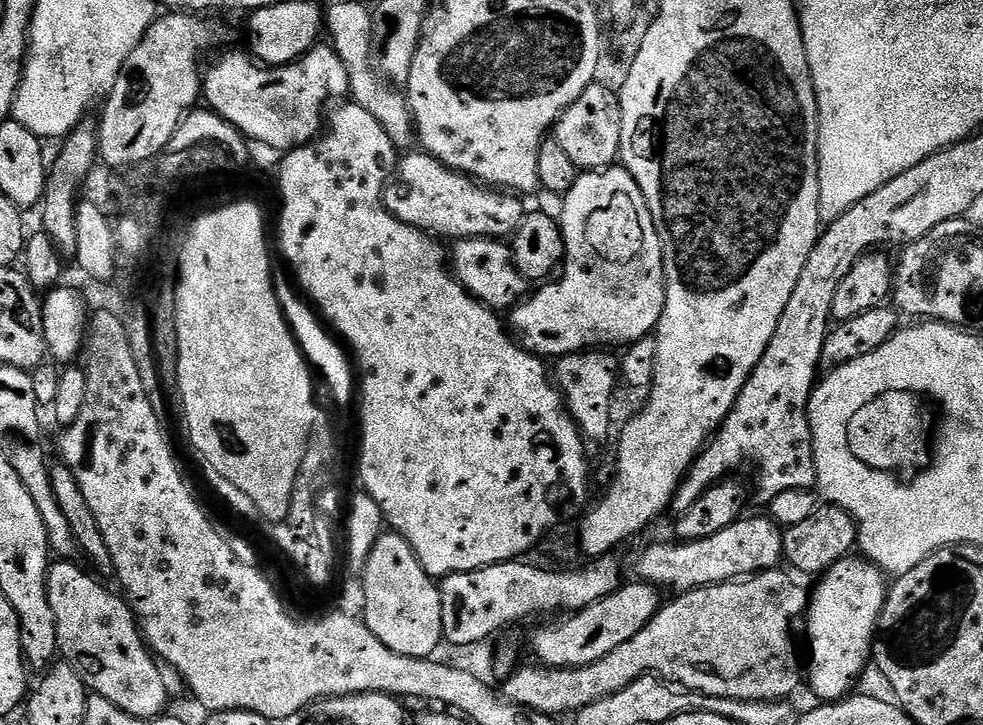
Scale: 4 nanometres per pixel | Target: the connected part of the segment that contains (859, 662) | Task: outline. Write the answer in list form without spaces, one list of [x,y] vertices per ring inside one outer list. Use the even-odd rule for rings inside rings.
[[[867,559],[840,560],[833,568],[819,577],[816,589],[811,589],[810,603],[806,613],[808,632],[812,635],[812,692],[820,702],[842,700],[853,691],[856,679],[864,672],[874,656],[876,629],[880,626],[880,615],[888,600],[889,581],[885,573]]]

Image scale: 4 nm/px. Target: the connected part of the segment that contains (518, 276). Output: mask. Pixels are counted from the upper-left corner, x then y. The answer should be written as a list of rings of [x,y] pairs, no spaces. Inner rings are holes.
[[[488,236],[470,237],[457,239],[452,246],[450,264],[456,279],[473,298],[482,301],[493,312],[507,313],[529,295],[530,281],[516,268],[511,247],[503,239],[492,239]]]

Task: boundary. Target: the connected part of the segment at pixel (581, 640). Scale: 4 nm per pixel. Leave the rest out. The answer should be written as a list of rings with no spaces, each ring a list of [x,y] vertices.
[[[625,583],[602,602],[561,619],[561,624],[540,629],[532,638],[532,648],[540,659],[537,661],[550,668],[586,668],[618,650],[622,642],[630,642],[662,607],[661,589],[654,584],[635,583]]]

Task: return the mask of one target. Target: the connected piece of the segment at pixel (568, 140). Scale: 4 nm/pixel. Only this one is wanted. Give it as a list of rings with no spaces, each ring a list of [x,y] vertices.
[[[593,82],[554,125],[554,138],[578,170],[603,170],[617,163],[622,142],[620,98],[601,82]]]

